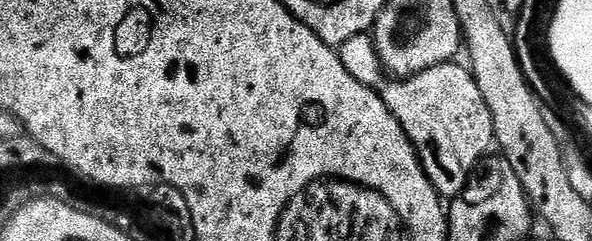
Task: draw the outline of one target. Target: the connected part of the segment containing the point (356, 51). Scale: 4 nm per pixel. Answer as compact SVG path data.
M368 35L346 39L338 52L346 71L376 90L398 123L402 123L430 183L440 192L441 198L458 196L468 186L468 179L476 172L476 166L491 150L488 148L494 145L492 116L471 72L465 66L463 69L457 63L449 63L435 65L413 77L393 79L380 63L375 40Z

